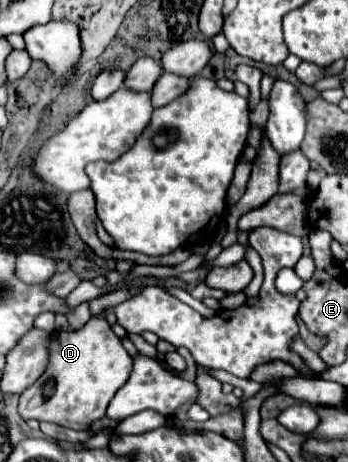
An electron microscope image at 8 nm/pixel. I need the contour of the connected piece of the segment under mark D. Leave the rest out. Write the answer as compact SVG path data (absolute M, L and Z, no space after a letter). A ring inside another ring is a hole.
M103 313L91 317L77 331L59 331L49 343L49 363L45 373L21 393L19 415L29 421L49 421L69 429L89 429L97 419L105 417L111 399L127 383L133 359L111 331Z

